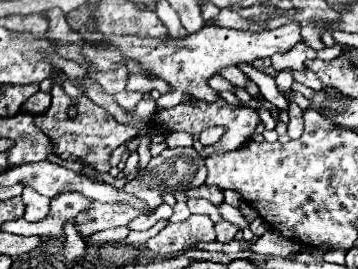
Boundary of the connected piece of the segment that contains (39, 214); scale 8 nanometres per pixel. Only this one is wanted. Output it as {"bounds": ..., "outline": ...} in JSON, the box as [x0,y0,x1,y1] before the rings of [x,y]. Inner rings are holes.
{"bounds":[22,187,50,221],"outline":[[[24,187],[22,191],[22,201],[26,205],[24,219],[26,221],[42,221],[48,215],[50,209],[50,199],[32,191],[32,187]]]}

